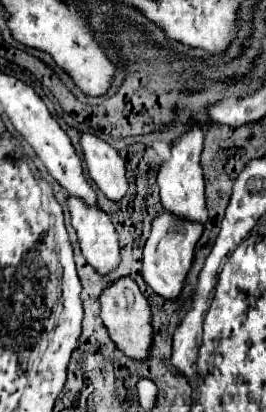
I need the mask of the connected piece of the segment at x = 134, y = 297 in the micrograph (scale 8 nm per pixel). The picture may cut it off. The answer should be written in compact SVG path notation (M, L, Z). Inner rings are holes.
M122 276L104 288L104 294L100 294L100 316L118 350L134 360L144 360L148 356L148 348L152 344L150 306L130 276Z

